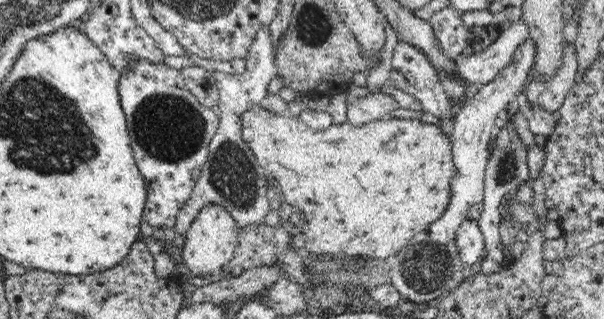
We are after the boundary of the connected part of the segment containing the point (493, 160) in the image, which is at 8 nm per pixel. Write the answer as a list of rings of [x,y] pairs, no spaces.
[[[509,124],[502,130],[497,130],[495,140],[495,151],[489,155],[484,177],[483,213],[478,219],[480,230],[484,235],[485,254],[481,262],[481,271],[484,275],[500,272],[504,266],[504,256],[500,250],[501,234],[498,225],[501,222],[503,213],[502,198],[510,192],[515,192],[521,185],[528,183],[528,165],[526,165],[526,148],[524,142],[520,141],[516,129]]]

